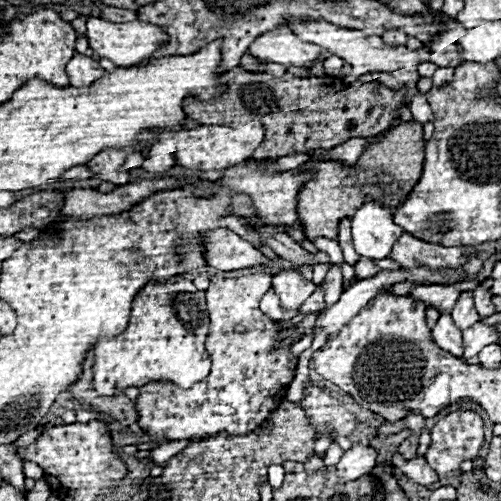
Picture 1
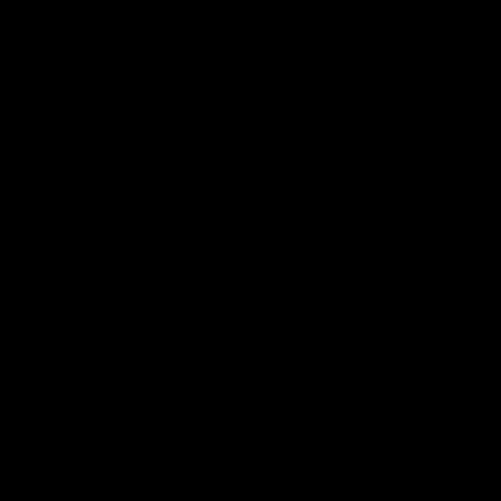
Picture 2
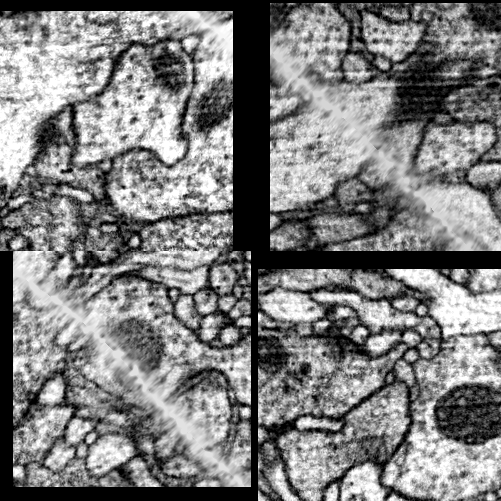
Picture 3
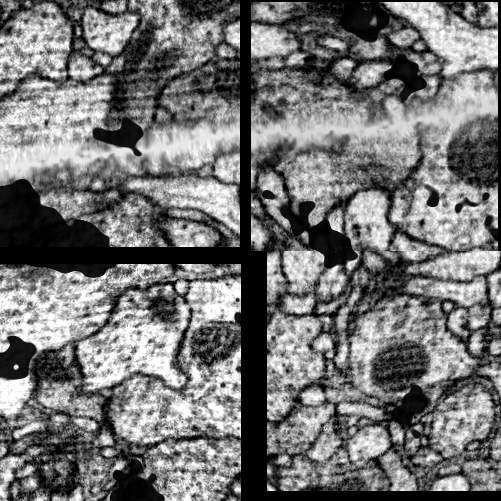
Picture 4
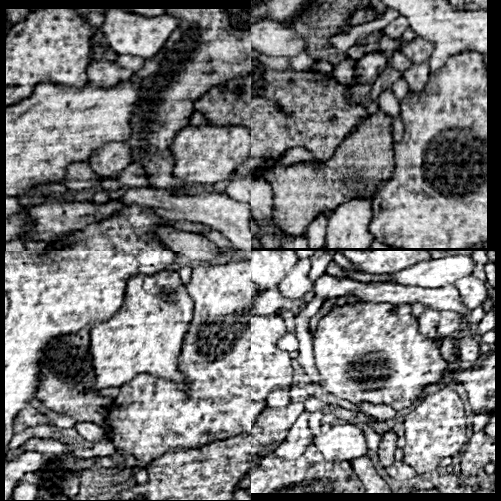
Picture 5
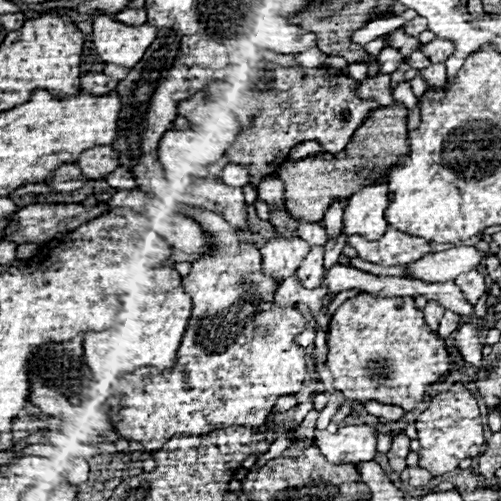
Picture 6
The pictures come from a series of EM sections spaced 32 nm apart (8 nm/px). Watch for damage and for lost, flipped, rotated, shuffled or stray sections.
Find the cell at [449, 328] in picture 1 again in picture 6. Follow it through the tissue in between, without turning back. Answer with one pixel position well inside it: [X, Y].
[434, 313]

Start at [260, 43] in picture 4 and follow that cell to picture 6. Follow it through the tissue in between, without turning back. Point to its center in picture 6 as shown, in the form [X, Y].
[273, 34]

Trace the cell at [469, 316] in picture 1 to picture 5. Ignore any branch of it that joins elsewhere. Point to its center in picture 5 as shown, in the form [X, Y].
[451, 321]

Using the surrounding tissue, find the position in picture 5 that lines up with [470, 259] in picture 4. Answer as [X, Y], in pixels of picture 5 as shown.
[439, 269]

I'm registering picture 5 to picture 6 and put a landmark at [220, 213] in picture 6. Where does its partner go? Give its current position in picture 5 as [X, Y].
[221, 228]

